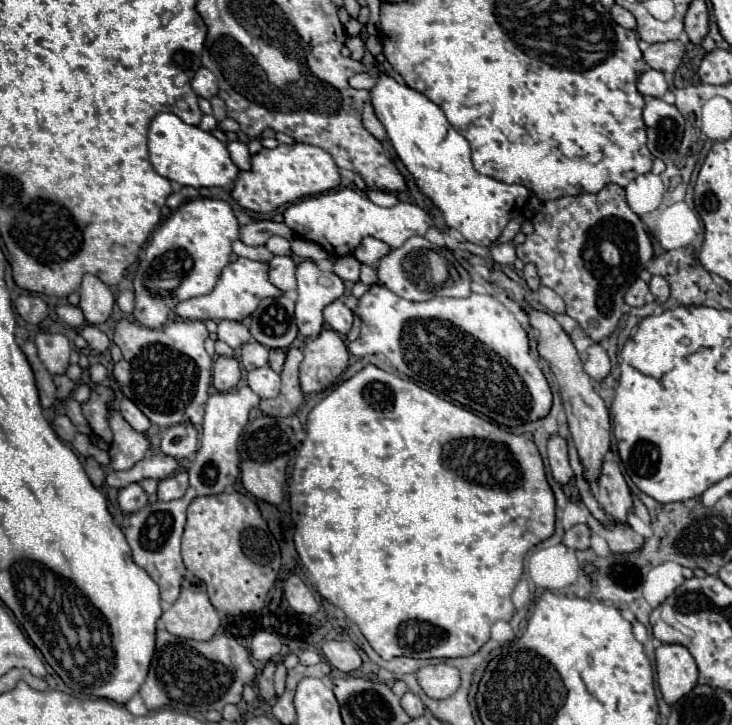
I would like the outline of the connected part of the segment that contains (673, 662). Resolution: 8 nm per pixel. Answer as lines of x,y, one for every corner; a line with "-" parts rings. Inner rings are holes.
662,644
656,648
658,686
666,704
676,704
698,680
698,668
692,654
680,644

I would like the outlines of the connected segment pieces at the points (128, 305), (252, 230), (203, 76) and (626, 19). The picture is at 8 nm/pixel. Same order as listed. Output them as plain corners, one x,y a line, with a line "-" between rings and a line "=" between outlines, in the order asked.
128,290
128,292
120,292
120,296
118,296
116,304
120,306
120,310
122,310
122,312
130,314
130,312
134,310
134,292
132,292
132,290
=
260,220
260,222
250,222
240,228
240,240
246,246
264,246
270,236
282,236
286,240
294,240
296,234
284,224
284,222
274,222
274,220
=
200,68
192,78
192,90
202,98
212,98
218,94
218,80
210,70
=
614,4
614,6
610,8
610,14
612,14
612,18
614,18
620,26
624,26
624,28
628,28
628,30
634,30
634,28
636,28
636,18
634,18
626,8

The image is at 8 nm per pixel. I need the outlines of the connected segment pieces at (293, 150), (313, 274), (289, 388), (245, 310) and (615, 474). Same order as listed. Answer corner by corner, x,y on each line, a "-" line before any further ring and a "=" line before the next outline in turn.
280,144
272,150
262,148
258,154
252,156
252,168
240,170
236,184
232,188
232,198
238,202
240,208
256,212
256,214
272,214
276,208
296,202
302,196
320,194
332,190
340,184
338,166
334,164
332,156
310,144
=
304,260
296,268
298,298
296,324
306,338
316,338
324,328
322,310
344,296
344,280
334,272
324,272
312,260
=
300,348
286,350
286,362
280,372
280,376
282,376
280,396
276,396
272,400
260,400
260,410
264,414
274,416
274,418
288,418
298,410
298,406
304,400
300,384
298,384
298,366
300,366
302,358
304,358
304,354
=
238,258
222,270
216,288
210,294
178,302
174,312
180,318
188,318
188,320
238,320
238,322
242,322
244,318
248,318
256,310
256,306
262,298
268,298
268,296
278,298
282,294
284,292
270,282
266,262
258,262
258,260
250,260
250,258
=
604,462
602,474
598,478
598,490
598,502
606,514
618,524
628,524
628,514
632,512
632,496
616,462

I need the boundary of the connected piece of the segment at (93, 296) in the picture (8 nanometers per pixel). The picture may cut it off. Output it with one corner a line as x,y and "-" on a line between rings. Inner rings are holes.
86,274
80,286
80,308
88,324
102,324
108,320
114,306
112,290
94,274

